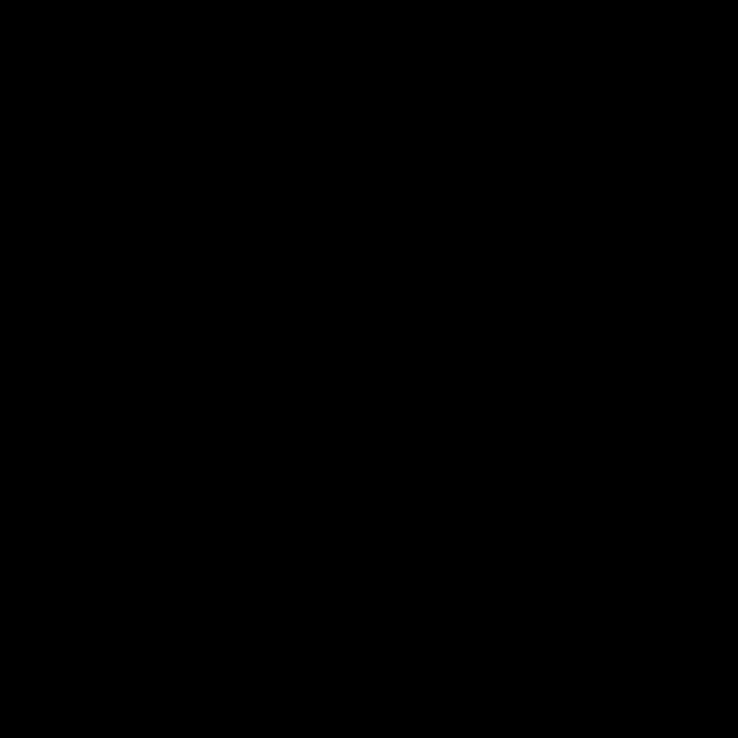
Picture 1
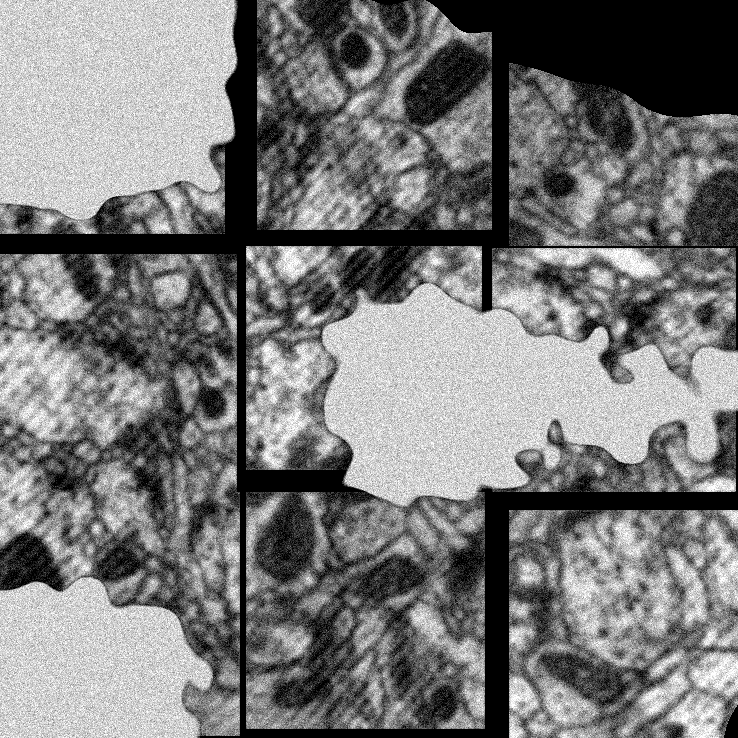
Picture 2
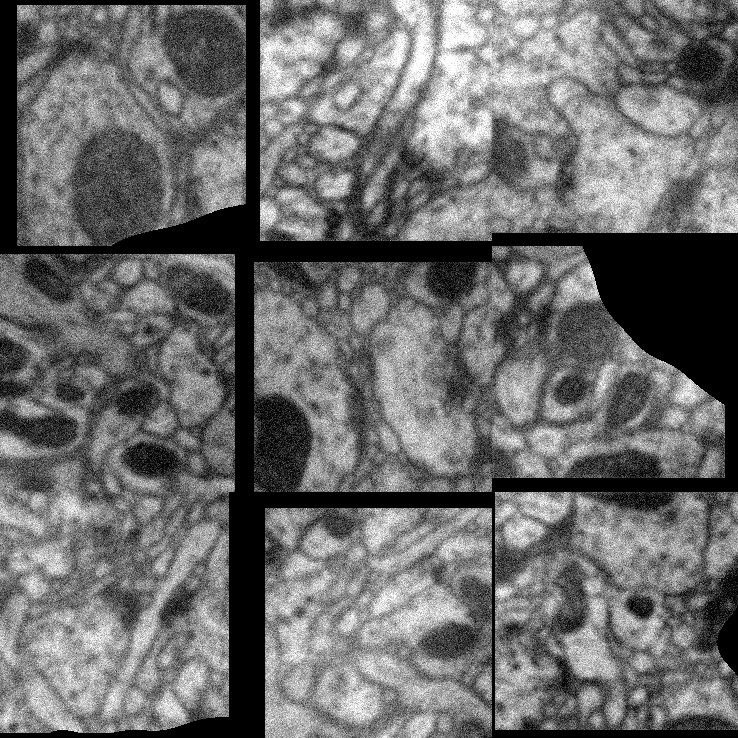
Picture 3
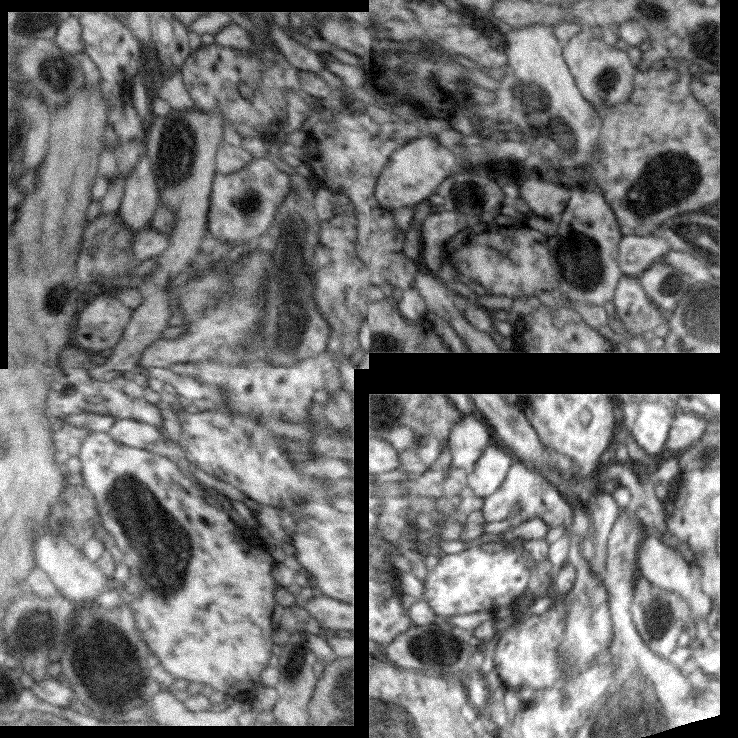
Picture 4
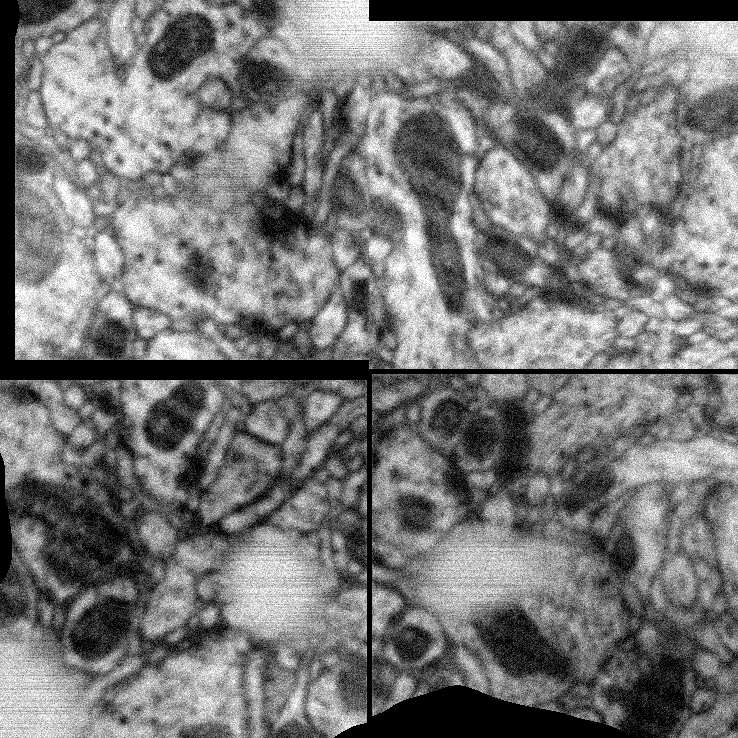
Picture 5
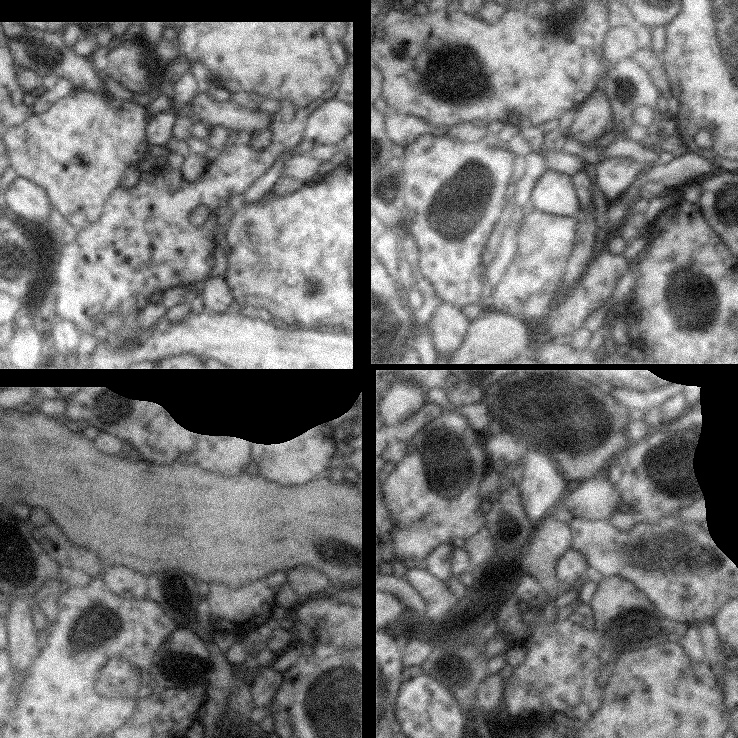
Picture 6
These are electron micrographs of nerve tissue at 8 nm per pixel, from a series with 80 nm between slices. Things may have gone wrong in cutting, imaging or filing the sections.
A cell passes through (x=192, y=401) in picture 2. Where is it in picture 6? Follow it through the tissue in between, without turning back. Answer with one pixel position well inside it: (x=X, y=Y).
(x=594, y=120)

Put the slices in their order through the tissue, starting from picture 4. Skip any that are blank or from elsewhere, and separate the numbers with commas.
4, 3, 2, 5, 6

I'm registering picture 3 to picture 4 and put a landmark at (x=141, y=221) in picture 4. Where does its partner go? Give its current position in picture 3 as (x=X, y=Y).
(x=144, y=285)

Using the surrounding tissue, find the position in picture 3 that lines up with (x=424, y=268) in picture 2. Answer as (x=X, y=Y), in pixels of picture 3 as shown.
(x=731, y=126)

